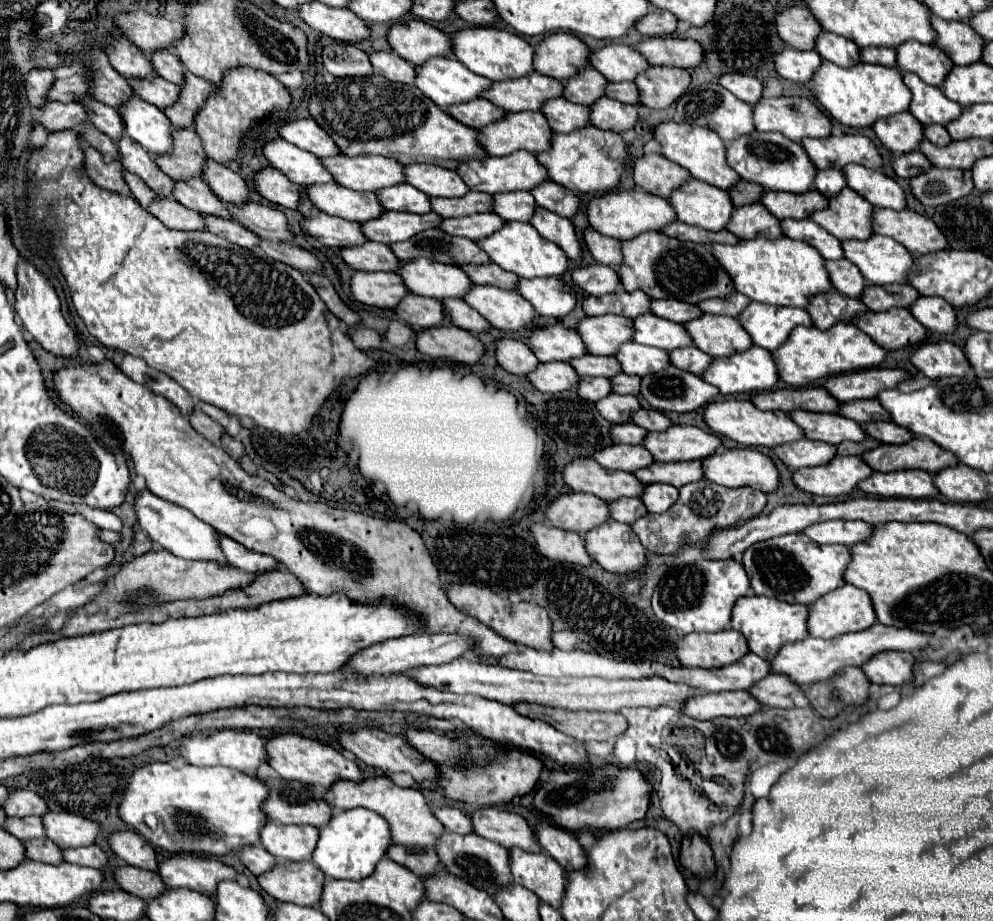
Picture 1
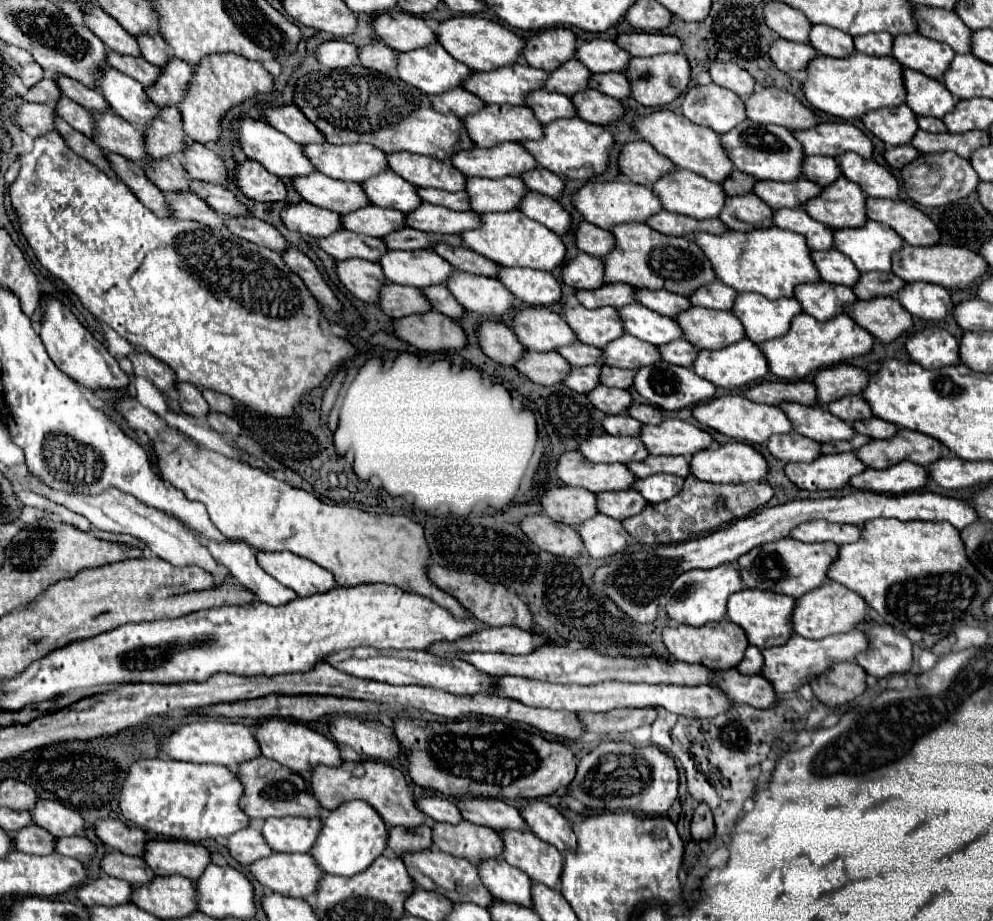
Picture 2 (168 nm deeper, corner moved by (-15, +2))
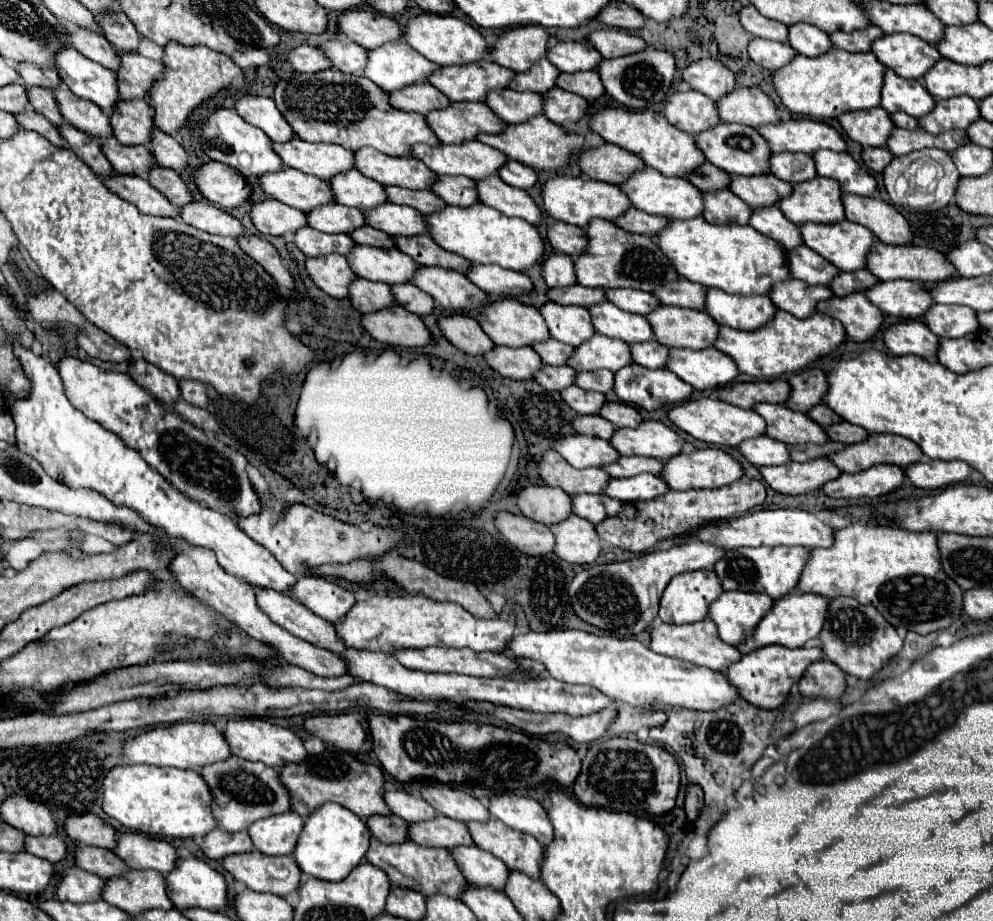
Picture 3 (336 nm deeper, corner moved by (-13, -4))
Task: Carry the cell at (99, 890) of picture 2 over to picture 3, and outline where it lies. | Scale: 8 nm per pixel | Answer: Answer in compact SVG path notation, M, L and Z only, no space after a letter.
M71 865L59 873L55 893L61 901L87 903L87 901L101 899L101 889L103 889L101 877L97 877L93 873L85 873L83 869Z

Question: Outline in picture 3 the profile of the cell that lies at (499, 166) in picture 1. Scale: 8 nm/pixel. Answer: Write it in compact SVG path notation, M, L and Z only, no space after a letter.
M469 141L469 145L415 145L411 155L437 175L465 175L469 179L495 175L507 161L501 151L479 141Z

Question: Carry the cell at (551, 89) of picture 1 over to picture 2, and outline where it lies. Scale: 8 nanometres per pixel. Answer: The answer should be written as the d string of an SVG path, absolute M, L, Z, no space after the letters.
M515 63L511 67L501 67L495 71L475 71L475 75L467 79L465 89L489 105L525 105L527 95L531 95L531 91L543 89L545 81L545 71L535 69L527 63Z

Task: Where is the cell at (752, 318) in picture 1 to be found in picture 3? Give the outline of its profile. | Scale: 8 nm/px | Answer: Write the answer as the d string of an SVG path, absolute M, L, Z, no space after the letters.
M707 289L705 295L705 313L719 325L733 329L759 329L773 317L775 311L777 307L769 297L737 297L717 289Z

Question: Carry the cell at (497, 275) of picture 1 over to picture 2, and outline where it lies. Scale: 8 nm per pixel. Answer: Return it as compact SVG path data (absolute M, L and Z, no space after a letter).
M437 243L433 247L443 259L447 259L455 269L467 271L473 275L485 275L485 277L497 277L503 269L499 263L491 263L491 259L463 247L449 247L443 243Z

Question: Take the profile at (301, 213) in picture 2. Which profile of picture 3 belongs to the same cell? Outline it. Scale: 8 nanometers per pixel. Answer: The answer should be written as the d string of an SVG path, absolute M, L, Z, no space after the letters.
M265 199L251 205L249 217L255 229L263 235L291 235L307 225L305 213L289 205L281 205L277 199Z

